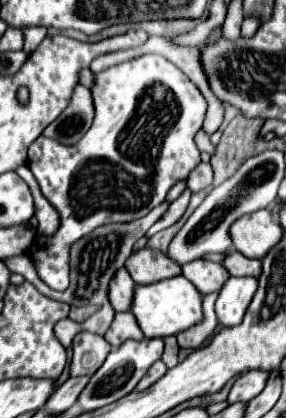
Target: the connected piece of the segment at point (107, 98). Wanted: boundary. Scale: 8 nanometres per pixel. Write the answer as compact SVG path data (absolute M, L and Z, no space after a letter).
M143 55L95 75L93 103L95 119L91 129L77 145L61 145L55 139L39 137L29 147L27 165L33 171L43 195L59 211L61 225L52 236L37 234L29 255L33 257L39 277L57 291L69 287L69 245L105 223L127 223L147 215L163 203L175 185L175 145L179 151L197 151L193 137L201 129L207 113L207 101L191 79L161 55Z

